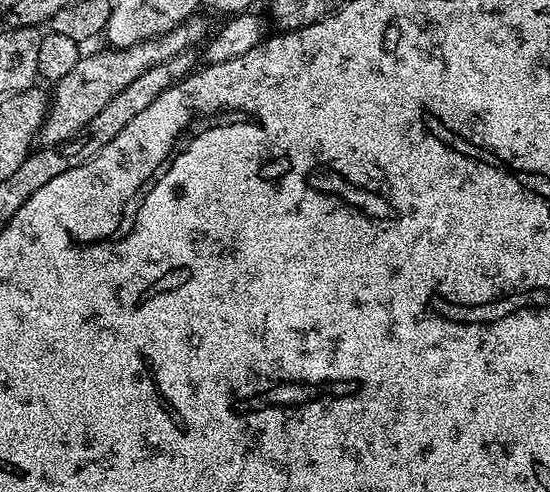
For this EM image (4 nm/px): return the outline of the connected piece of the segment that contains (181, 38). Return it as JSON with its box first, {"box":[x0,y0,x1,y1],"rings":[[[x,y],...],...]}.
{"box":[38,17,209,146],"rings":[[[199,17],[185,19],[180,26],[159,38],[150,38],[132,46],[106,48],[96,54],[84,53],[77,60],[77,65],[54,83],[55,91],[50,91],[47,114],[39,129],[38,141],[44,146],[52,146],[61,140],[69,140],[81,132],[81,128],[85,128],[85,124],[89,124],[89,120],[93,120],[93,116],[97,116],[97,112],[101,112],[101,108],[105,108],[105,104],[109,104],[109,100],[117,96],[125,84],[133,84],[141,72],[149,72],[149,68],[177,56],[182,50],[191,50],[195,45],[198,47],[209,34],[206,20]]]}

